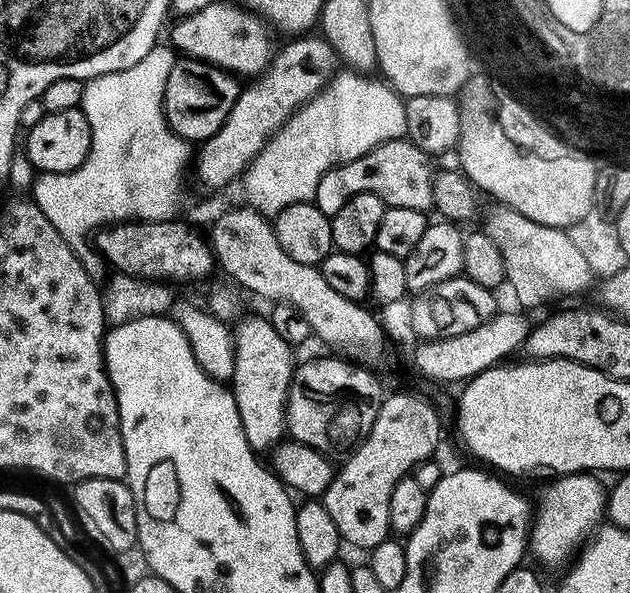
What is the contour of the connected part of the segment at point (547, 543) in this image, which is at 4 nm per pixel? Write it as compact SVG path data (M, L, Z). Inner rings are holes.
M593 473L558 474L538 493L527 547L543 566L564 568L602 522L607 491L597 479Z

